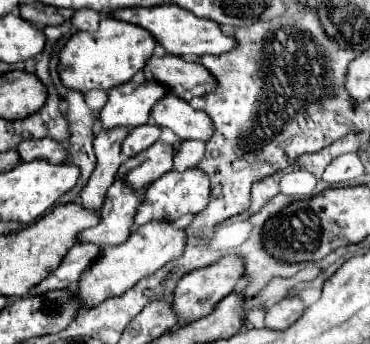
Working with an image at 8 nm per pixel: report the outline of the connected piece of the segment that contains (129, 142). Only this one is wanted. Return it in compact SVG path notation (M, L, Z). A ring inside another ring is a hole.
M145 124L145 126L133 128L121 144L121 154L131 158L131 156L147 150L153 142L159 140L159 134L161 134L161 128L155 124Z

